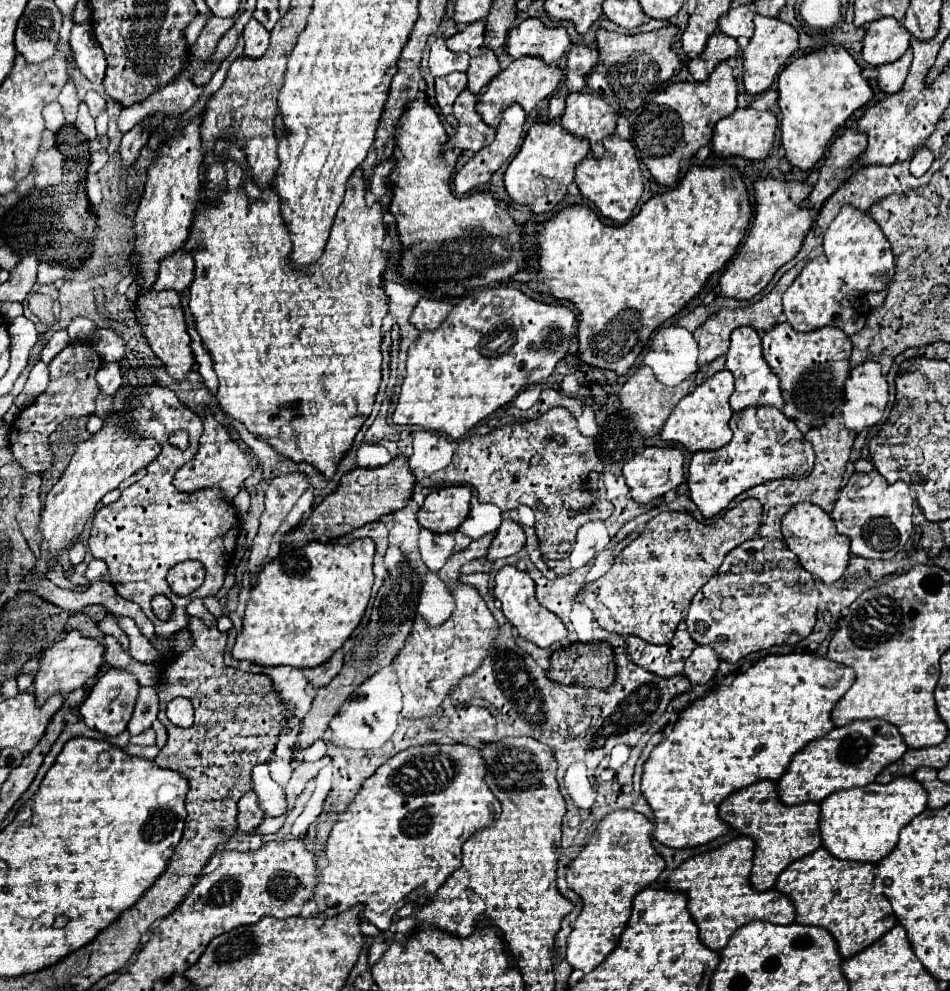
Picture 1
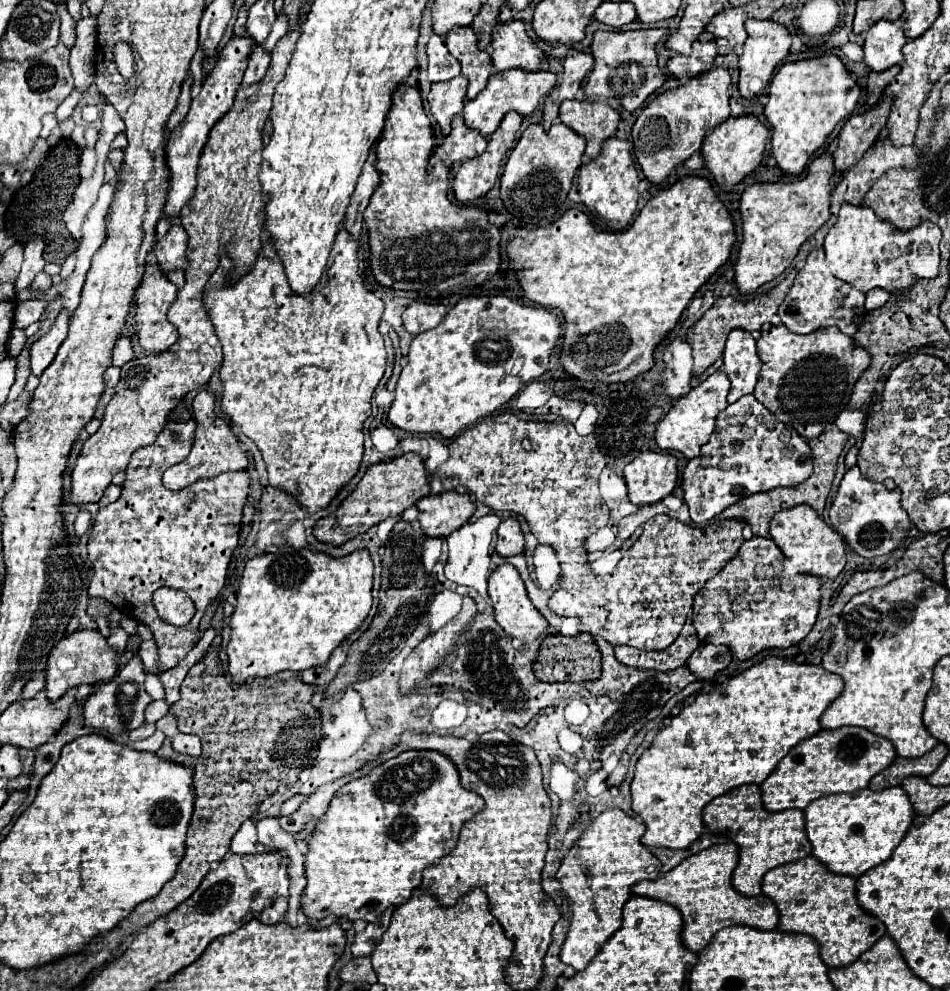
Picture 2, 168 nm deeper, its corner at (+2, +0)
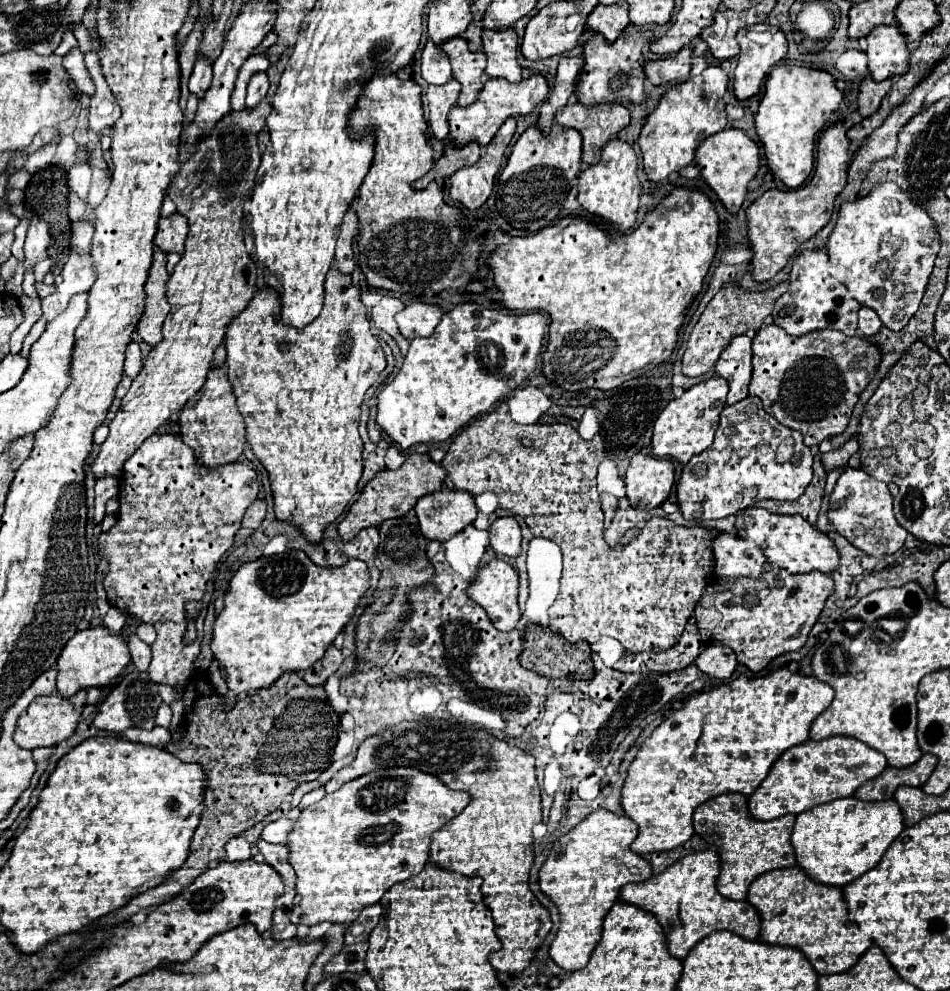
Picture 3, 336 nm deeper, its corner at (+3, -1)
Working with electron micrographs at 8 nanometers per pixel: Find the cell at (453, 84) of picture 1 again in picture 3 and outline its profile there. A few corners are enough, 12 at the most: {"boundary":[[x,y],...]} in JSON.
{"boundary":[[459,82],[427,88],[429,126],[447,140],[447,114],[457,104]]}

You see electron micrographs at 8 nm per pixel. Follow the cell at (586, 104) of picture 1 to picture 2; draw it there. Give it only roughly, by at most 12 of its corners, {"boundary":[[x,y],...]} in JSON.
{"boundary":[[562,101],[560,119],[598,157],[620,123],[606,103]]}

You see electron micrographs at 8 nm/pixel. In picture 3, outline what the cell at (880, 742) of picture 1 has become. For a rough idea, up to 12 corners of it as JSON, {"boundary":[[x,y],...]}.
{"boundary":[[831,736],[787,750],[747,798],[755,820],[853,796],[887,760]]}

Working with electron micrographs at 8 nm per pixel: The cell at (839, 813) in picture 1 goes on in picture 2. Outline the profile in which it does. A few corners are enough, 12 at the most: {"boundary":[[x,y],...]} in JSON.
{"boundary":[[898,785],[812,801],[812,855],[858,877],[916,813]]}

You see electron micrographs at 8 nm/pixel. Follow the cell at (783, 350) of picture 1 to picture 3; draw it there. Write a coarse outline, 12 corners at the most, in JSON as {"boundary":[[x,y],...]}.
{"boundary":[[769,324],[749,396],[809,448],[845,432],[879,346]]}

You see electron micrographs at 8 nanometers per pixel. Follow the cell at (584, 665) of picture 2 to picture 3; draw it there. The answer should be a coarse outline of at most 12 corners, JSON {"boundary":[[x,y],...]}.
{"boundary":[[527,624],[521,666],[547,678],[593,678],[587,642]]}

